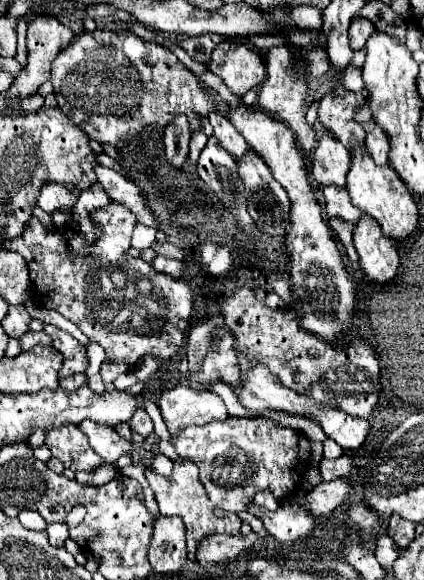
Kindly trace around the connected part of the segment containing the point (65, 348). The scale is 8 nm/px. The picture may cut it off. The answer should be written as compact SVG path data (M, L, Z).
M44 324L44 332L48 336L52 336L52 346L62 352L64 356L64 366L62 366L62 378L70 376L70 374L76 374L76 372L84 372L88 368L88 358L86 358L86 348L76 340L72 338L70 334L66 334L64 330L56 328L56 326L50 326L50 324Z

